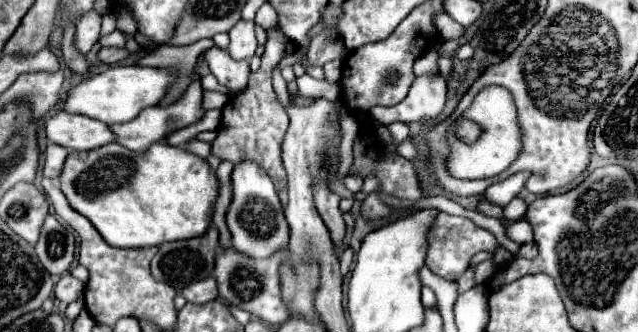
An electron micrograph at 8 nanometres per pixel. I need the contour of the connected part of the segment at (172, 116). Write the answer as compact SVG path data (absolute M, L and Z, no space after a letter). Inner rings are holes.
M197 79L197 81L187 87L187 91L183 93L183 97L177 99L175 103L171 103L167 107L147 107L145 111L141 111L137 115L137 119L131 119L131 121L119 123L119 125L111 125L109 129L117 135L115 143L119 143L119 145L123 145L123 147L127 147L131 151L145 151L151 143L165 141L167 133L171 133L175 129L181 129L185 125L191 125L191 123L195 123L197 119L203 117L205 111L203 111L202 107L202 96L203 89L201 83L199 83L199 79Z

